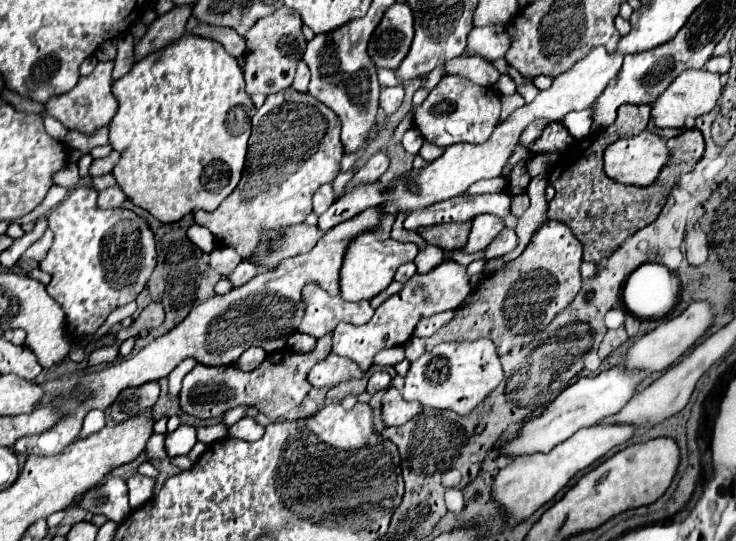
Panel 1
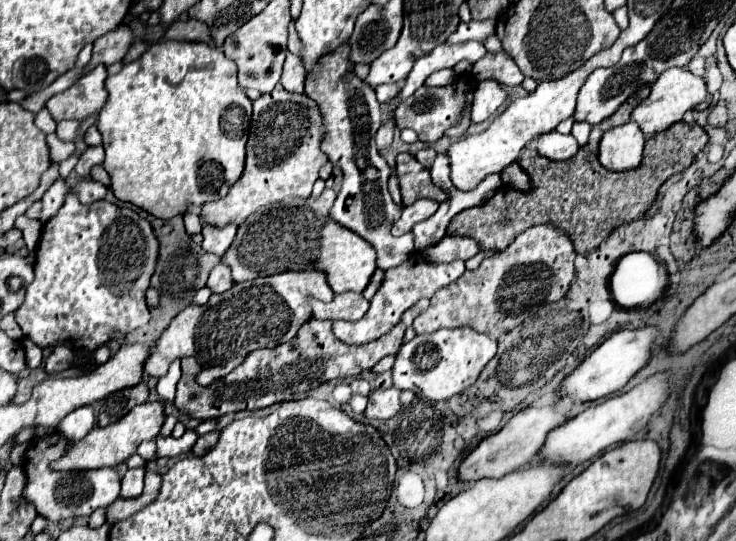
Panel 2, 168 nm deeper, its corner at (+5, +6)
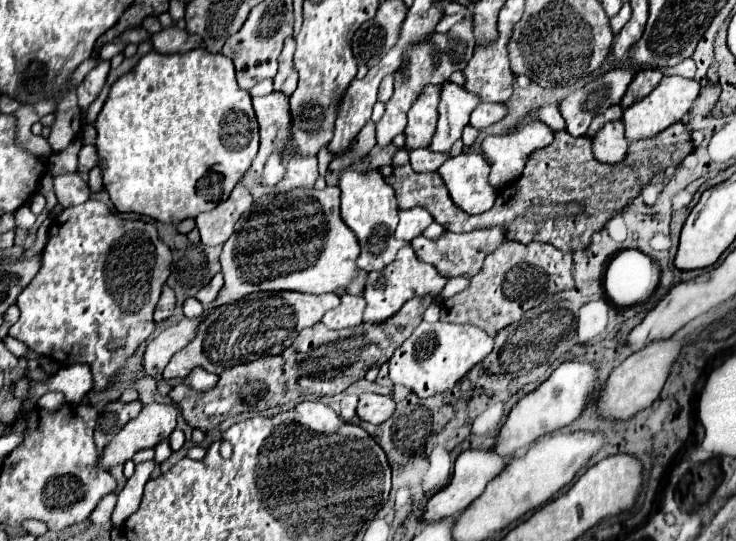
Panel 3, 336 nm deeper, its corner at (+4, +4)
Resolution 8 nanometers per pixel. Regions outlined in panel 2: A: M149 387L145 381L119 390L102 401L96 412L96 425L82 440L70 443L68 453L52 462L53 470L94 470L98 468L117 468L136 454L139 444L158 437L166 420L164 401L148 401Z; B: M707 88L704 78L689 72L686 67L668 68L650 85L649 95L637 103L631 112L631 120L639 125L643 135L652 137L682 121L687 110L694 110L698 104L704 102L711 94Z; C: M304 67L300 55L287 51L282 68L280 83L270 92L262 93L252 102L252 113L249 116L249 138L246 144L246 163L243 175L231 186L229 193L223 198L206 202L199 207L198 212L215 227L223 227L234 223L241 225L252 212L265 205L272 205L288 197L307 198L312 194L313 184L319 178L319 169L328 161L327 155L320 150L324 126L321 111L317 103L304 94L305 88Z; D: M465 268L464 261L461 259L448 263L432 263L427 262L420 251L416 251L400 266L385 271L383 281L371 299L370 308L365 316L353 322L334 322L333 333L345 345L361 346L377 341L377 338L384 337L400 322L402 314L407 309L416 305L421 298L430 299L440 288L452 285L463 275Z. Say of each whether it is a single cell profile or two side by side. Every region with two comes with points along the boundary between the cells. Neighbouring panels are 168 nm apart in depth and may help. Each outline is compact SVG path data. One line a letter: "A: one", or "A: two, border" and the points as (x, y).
A: two, border (147, 401), (135, 405), (112, 423), (104, 426), (95, 425)
B: one
C: two, border (279, 83), (288, 91), (303, 93)
D: one

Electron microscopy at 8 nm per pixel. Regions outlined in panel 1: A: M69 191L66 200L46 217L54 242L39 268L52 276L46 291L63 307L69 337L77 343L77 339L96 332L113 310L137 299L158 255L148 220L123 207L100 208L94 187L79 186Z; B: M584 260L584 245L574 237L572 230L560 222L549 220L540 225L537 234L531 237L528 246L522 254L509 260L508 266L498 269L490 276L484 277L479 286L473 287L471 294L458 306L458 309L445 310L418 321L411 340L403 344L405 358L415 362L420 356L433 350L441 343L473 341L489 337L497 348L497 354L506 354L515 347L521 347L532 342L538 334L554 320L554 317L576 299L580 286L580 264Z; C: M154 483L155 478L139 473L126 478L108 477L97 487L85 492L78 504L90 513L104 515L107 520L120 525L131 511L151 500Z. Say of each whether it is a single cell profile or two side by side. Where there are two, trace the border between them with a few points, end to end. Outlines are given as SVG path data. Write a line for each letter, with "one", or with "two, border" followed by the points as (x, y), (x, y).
A: one
B: two, border (455, 309), (453, 316), (433, 334), (428, 337), (413, 335)
C: two, border (126, 478), (128, 504), (131, 510)

